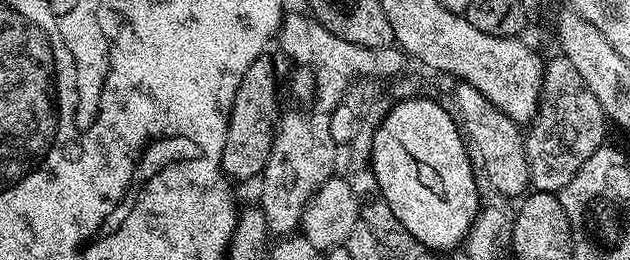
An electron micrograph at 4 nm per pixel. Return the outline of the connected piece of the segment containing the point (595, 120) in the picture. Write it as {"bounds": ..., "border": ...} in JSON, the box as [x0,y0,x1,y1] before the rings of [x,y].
{"bounds":[524,53,606,193],"border":[[[556,53],[552,60],[549,58],[544,65],[544,80],[540,86],[540,104],[536,110],[536,118],[527,124],[524,135],[529,184],[537,191],[553,193],[558,193],[566,185],[570,185],[578,169],[582,169],[582,165],[586,165],[586,161],[594,157],[596,150],[605,146],[604,123],[606,124],[606,116],[602,105],[598,105],[598,97],[594,97],[594,93],[586,89],[582,76],[578,74],[578,69],[574,69],[570,57]]]}

